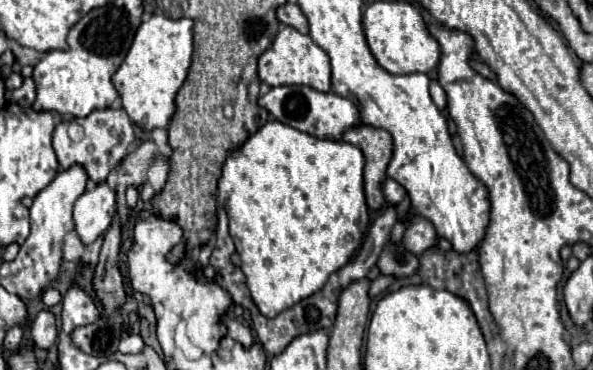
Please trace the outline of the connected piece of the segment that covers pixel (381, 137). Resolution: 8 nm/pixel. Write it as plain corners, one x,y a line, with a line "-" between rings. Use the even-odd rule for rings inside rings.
357,125
343,133
341,137
347,143
357,145
365,157
365,199
367,207
377,211
383,207
383,183
387,179
387,165
393,155
393,141
385,129
377,129
371,125

